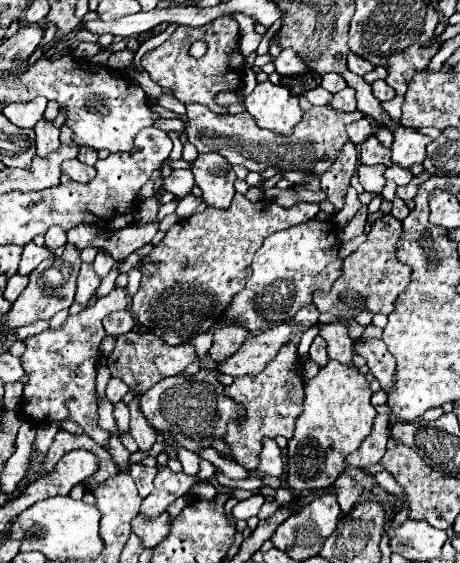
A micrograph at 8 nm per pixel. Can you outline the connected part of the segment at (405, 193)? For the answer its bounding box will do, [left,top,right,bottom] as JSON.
[397,173,429,203]

